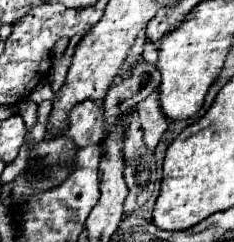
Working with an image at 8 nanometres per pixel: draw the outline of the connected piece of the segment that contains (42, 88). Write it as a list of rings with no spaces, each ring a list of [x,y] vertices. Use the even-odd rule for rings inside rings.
[[[39,84],[29,98],[35,100],[37,104],[41,104],[43,100],[53,100],[53,90],[51,90],[51,86],[47,86],[47,84]]]

